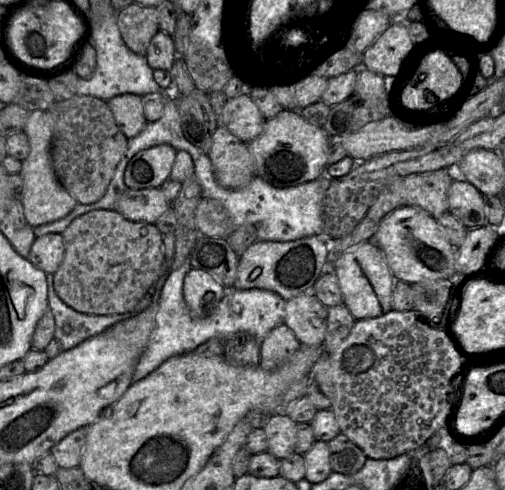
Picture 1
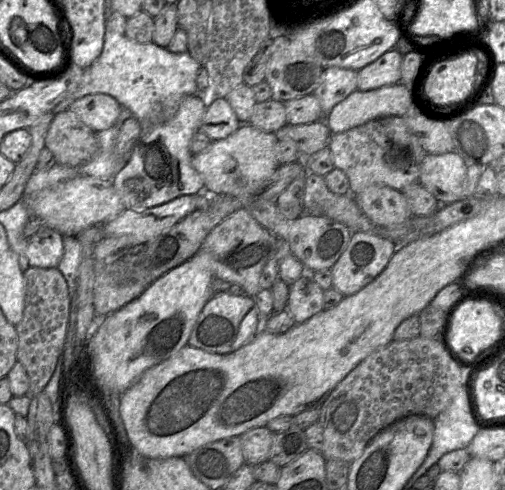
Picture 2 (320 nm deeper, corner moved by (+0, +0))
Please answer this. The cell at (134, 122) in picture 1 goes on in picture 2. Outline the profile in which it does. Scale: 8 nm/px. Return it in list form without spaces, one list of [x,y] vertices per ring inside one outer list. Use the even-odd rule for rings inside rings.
[[[91,94],[73,101],[69,108],[94,132],[111,128],[123,107],[108,94]]]

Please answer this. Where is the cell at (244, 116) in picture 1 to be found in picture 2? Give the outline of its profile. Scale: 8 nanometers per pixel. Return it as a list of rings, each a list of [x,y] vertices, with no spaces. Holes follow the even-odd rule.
[[[211,96],[198,131],[217,141],[230,136],[241,124],[226,98]]]

